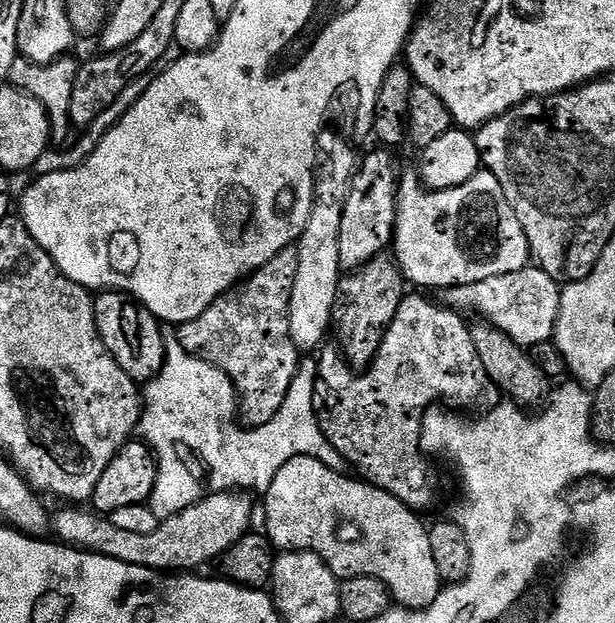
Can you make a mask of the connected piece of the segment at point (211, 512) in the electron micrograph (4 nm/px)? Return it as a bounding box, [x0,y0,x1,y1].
[50,490,253,574]

